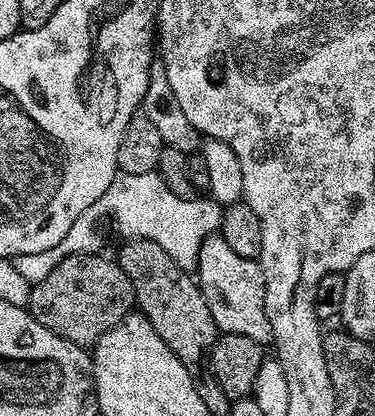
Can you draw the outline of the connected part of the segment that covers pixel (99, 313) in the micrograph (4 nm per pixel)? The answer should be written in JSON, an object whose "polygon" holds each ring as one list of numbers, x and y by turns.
{"polygon":[[79,254,63,257,47,277,32,284,29,289,27,309,35,317,35,321,39,321,39,325,43,325,43,329,51,329,51,333,86,349,92,348,93,344,99,341,99,337,103,337,103,333,107,333,107,329,119,325,119,321,126,319,135,307,133,286,127,273,123,273,116,258,109,256,108,259,103,254]]}

